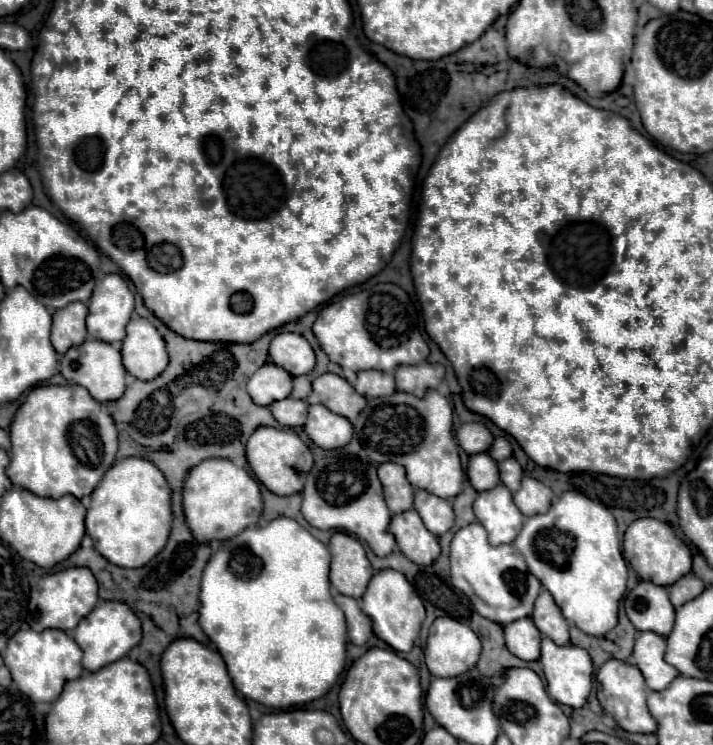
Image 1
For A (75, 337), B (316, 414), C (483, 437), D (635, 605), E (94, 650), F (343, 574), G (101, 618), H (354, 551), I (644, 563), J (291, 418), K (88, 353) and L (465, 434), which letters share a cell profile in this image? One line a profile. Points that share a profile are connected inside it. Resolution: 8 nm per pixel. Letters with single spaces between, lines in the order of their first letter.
A
B
C L
D
E G
F H
I
J
K

